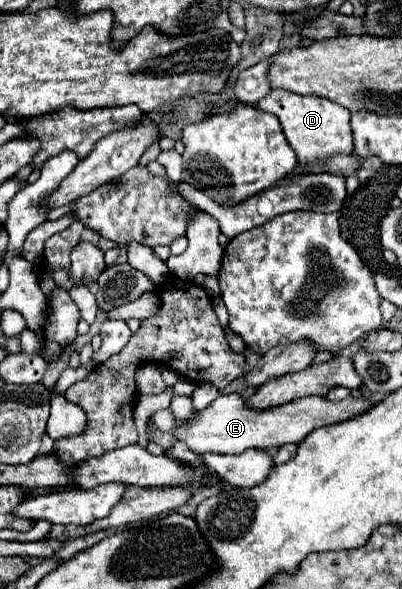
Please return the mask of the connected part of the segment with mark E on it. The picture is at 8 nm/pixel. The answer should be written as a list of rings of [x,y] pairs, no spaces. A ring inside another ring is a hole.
[[[237,393],[219,395],[211,407],[201,411],[189,423],[177,421],[175,431],[163,433],[157,429],[155,441],[163,449],[167,449],[179,439],[179,441],[185,441],[189,445],[189,449],[199,455],[201,453],[243,453],[245,449],[251,449],[251,447],[269,449],[269,447],[281,447],[287,443],[301,443],[317,427],[353,419],[355,415],[363,415],[365,411],[369,411],[373,405],[375,403],[365,397],[359,397],[359,399],[347,397],[339,403],[337,401],[331,403],[325,397],[301,397],[301,399],[295,399],[287,405],[281,405],[281,407],[255,411],[255,409],[247,409],[245,397],[241,397]]]

